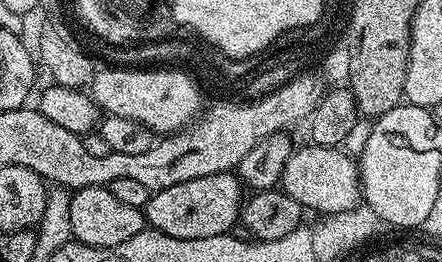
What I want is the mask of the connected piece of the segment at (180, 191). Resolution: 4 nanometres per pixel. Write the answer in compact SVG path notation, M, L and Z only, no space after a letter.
M233 172L207 174L207 178L191 178L191 182L179 182L179 186L167 186L167 190L152 193L143 209L148 227L171 238L194 240L215 238L232 233L233 223L238 223L243 207L243 185Z

